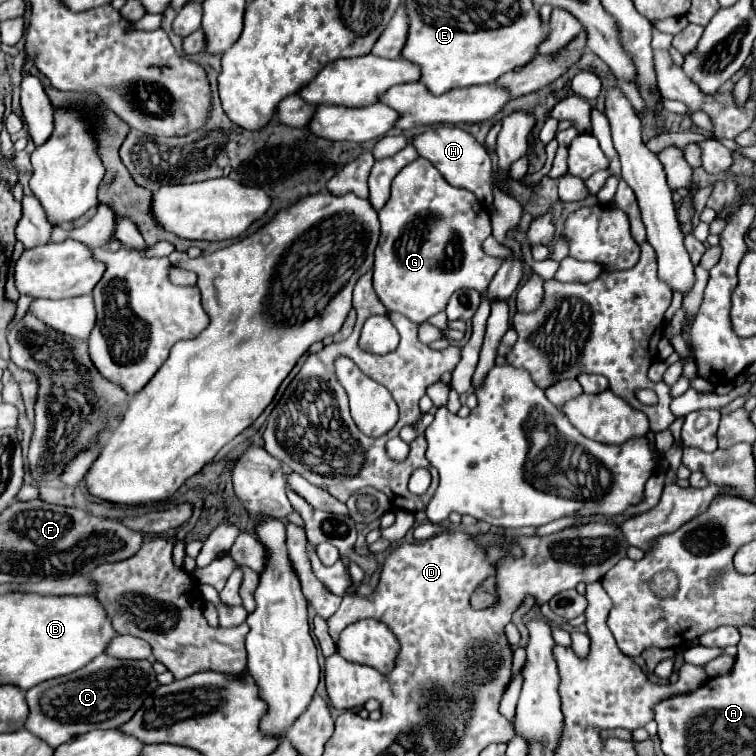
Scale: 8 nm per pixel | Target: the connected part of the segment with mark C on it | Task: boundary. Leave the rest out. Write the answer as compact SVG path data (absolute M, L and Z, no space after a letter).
M101 654L69 676L53 678L27 690L25 696L31 712L25 730L51 744L51 748L57 748L75 736L91 732L91 728L119 728L133 718L157 686L157 674L149 660L119 660Z

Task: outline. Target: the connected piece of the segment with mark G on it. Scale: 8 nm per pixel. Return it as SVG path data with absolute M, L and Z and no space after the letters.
M419 158L395 176L391 198L379 212L379 222L381 236L375 248L373 286L391 312L401 312L415 324L421 324L443 310L453 292L471 288L480 294L481 302L472 318L471 337L451 374L451 388L463 396L471 388L471 376L477 366L485 322L489 318L485 292L501 264L501 260L487 256L481 248L483 240L491 234L489 212L471 192L451 186L427 158Z

